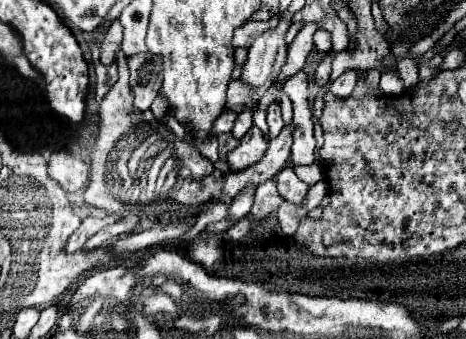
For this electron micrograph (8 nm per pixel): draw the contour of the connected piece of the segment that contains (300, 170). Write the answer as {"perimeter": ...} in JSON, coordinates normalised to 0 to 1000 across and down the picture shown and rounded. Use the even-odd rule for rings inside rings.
{"perimeter":[[[670,481],[670,487],[631,487],[627,499],[661,546],[674,546],[674,540],[682,540],[691,528],[691,493],[682,481]]]}

